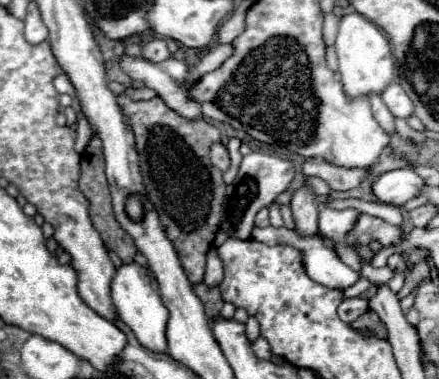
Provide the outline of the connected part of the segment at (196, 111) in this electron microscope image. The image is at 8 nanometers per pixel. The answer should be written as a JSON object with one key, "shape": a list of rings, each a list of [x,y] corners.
{"shape":[[[135,33],[131,37],[127,37],[123,41],[125,45],[125,55],[119,59],[119,67],[123,73],[127,73],[131,79],[137,79],[137,81],[143,81],[149,89],[155,89],[157,95],[173,109],[177,111],[179,115],[183,115],[185,119],[199,119],[201,117],[201,107],[199,103],[195,103],[187,89],[183,89],[183,83],[187,81],[187,61],[185,59],[175,59],[175,57],[169,57],[167,61],[161,61],[161,63],[151,63],[147,59],[143,59],[141,51],[143,51],[143,35],[141,33]]]}

